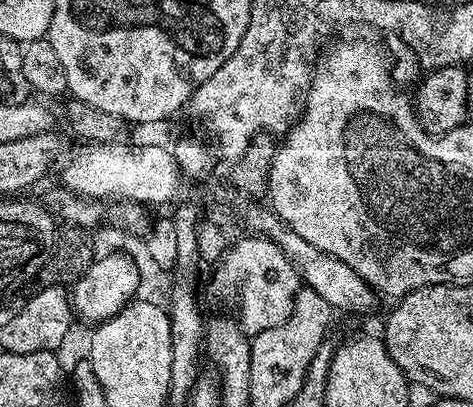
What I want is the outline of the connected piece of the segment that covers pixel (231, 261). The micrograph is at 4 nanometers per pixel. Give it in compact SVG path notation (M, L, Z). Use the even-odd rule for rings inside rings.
M244 235L241 241L233 240L213 269L216 270L208 281L208 293L218 304L236 309L235 316L245 333L255 335L270 331L270 327L278 327L290 319L302 282L284 252L268 237Z

